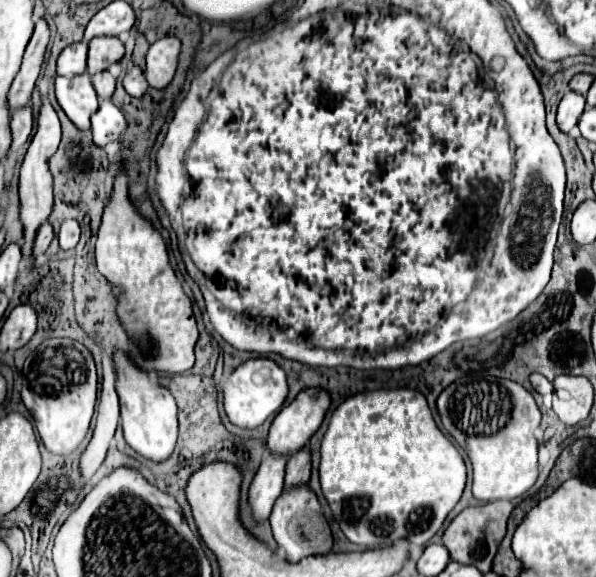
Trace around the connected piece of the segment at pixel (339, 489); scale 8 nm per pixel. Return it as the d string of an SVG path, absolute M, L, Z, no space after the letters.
M380 389L346 399L334 411L320 451L322 493L342 533L362 547L386 547L404 537L412 545L426 545L466 485L462 455L436 427L424 395L412 389Z

